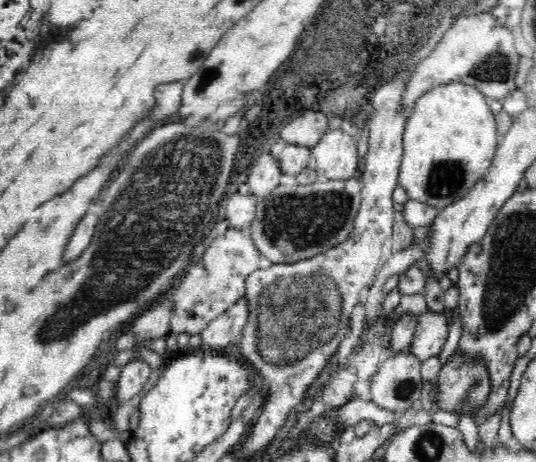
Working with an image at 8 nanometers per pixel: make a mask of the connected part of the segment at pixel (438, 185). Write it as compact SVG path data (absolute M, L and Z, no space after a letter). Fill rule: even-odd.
M464 83L438 85L418 97L402 132L402 164L399 165L398 184L406 188L410 198L439 210L467 196L476 182L484 178L494 158L500 137L494 115L486 103L486 97L476 87Z

